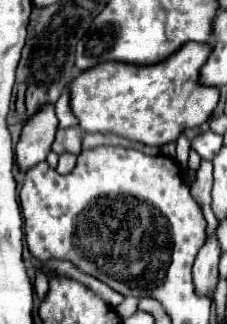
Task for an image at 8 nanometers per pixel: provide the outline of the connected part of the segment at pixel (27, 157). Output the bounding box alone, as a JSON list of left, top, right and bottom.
[16,105,58,171]

